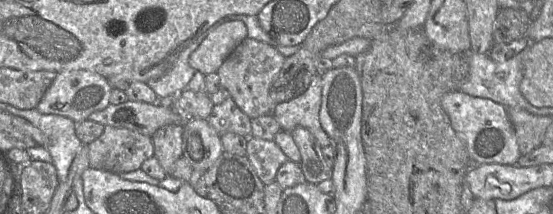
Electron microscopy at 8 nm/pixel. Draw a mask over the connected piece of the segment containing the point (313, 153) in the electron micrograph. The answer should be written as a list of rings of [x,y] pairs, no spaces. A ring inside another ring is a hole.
[[[303,127],[295,128],[290,134],[300,151],[301,160],[299,165],[305,181],[318,184],[324,180],[332,179],[333,167],[326,163],[322,147],[316,138]]]

